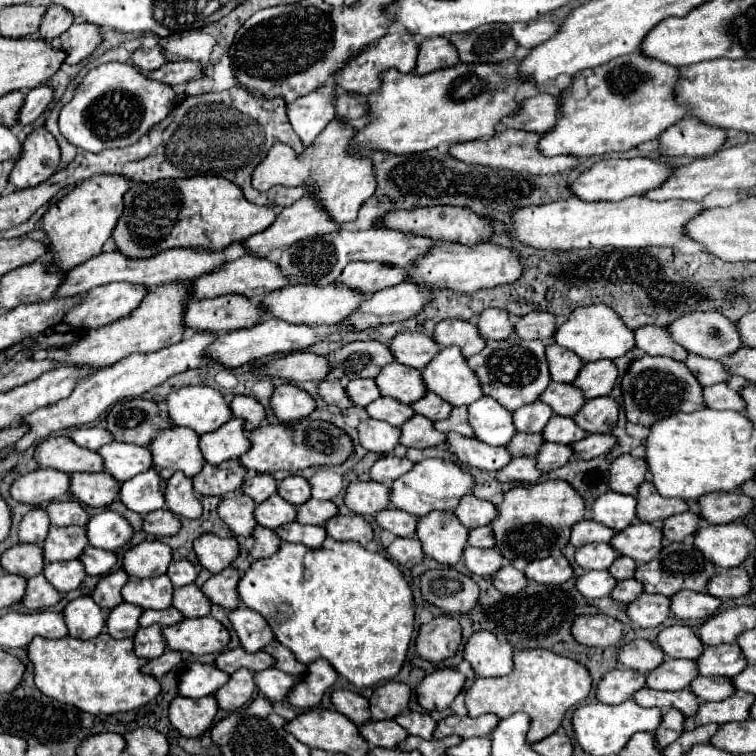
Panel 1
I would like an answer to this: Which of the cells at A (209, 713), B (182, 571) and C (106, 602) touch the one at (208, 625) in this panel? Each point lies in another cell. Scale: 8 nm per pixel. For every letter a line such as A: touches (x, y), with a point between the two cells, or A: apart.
A: apart
B: apart
C: apart

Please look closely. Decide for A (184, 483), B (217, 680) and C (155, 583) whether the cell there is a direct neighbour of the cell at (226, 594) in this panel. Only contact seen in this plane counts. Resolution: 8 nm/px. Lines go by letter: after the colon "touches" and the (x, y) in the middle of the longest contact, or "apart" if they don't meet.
A: apart
B: apart
C: apart

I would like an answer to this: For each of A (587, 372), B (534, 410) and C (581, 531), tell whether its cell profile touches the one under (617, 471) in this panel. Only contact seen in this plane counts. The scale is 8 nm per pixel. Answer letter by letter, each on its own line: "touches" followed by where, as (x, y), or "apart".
A: apart
B: apart
C: apart

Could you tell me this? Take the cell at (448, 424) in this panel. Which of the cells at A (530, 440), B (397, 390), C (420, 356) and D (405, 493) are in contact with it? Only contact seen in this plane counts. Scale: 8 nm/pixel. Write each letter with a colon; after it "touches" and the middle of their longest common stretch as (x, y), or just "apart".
A: apart
B: apart
C: apart
D: apart

